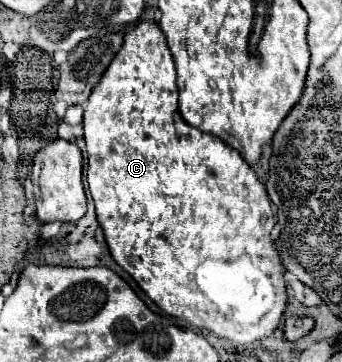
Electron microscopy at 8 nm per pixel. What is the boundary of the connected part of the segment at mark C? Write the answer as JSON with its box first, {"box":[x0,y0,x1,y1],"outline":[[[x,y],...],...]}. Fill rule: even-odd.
{"box":[84,22,286,346],"outline":[[[140,22],[130,32],[124,34],[124,44],[120,52],[114,56],[110,66],[106,68],[100,82],[92,88],[90,98],[84,104],[84,140],[88,148],[88,188],[96,204],[96,216],[104,230],[110,254],[114,260],[138,282],[138,286],[170,316],[180,318],[196,328],[208,328],[214,336],[232,340],[236,346],[248,346],[252,340],[270,336],[284,310],[286,310],[286,282],[284,282],[284,266],[278,256],[278,248],[274,248],[274,242],[270,238],[270,232],[274,228],[274,212],[272,204],[268,200],[264,184],[258,180],[254,170],[244,162],[244,158],[238,154],[238,150],[230,148],[226,142],[222,142],[218,136],[210,132],[202,132],[180,116],[178,112],[178,88],[176,88],[176,66],[172,52],[166,44],[166,36],[160,30],[156,22]]]}

